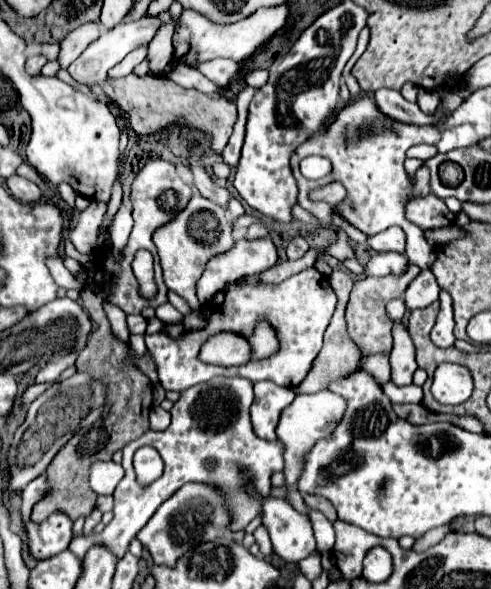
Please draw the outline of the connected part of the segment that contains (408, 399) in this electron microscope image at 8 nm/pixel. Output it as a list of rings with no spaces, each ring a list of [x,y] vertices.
[[[390,380],[382,388],[383,391],[387,391],[387,396],[392,399],[392,403],[420,403],[423,400],[422,387],[414,383],[406,387],[398,387]]]

